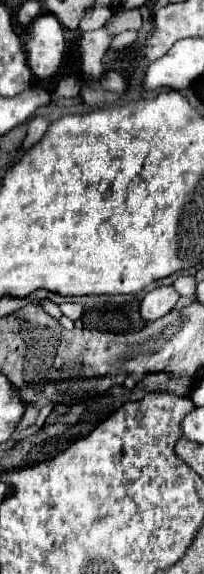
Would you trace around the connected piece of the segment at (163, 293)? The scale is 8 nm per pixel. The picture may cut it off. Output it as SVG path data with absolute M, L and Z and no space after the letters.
M159 286L149 294L145 294L145 298L141 300L141 310L139 310L141 318L145 322L159 320L177 304L177 300L179 300L179 294L175 292L173 286Z

